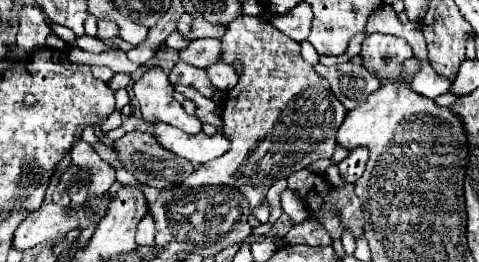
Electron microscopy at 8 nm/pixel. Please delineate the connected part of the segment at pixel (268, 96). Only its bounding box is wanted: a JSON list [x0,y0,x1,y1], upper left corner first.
[184,16,344,210]

